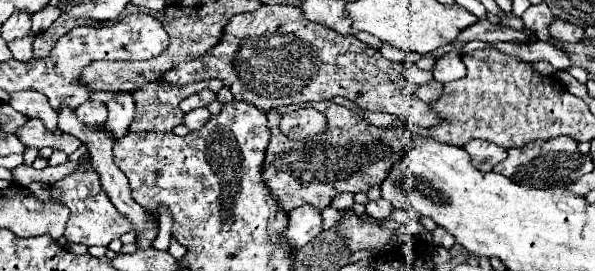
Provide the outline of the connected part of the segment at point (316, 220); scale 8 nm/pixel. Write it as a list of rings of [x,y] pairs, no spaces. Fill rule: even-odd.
[[[300,206],[288,212],[288,224],[282,232],[284,246],[290,252],[296,252],[304,244],[308,244],[314,236],[318,236],[322,230],[322,218],[320,210],[312,206]]]

